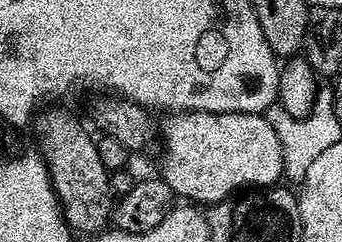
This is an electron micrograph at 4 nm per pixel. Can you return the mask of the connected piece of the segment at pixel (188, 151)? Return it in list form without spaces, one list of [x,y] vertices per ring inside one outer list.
[[[175,111],[161,125],[161,145],[167,154],[163,157],[161,176],[176,198],[198,203],[203,207],[225,201],[248,187],[275,187],[284,176],[282,147],[277,132],[262,113],[206,113],[205,111]]]

